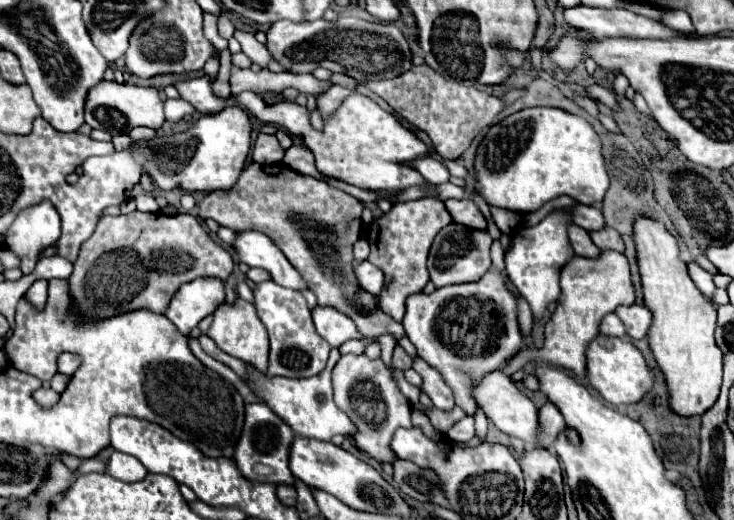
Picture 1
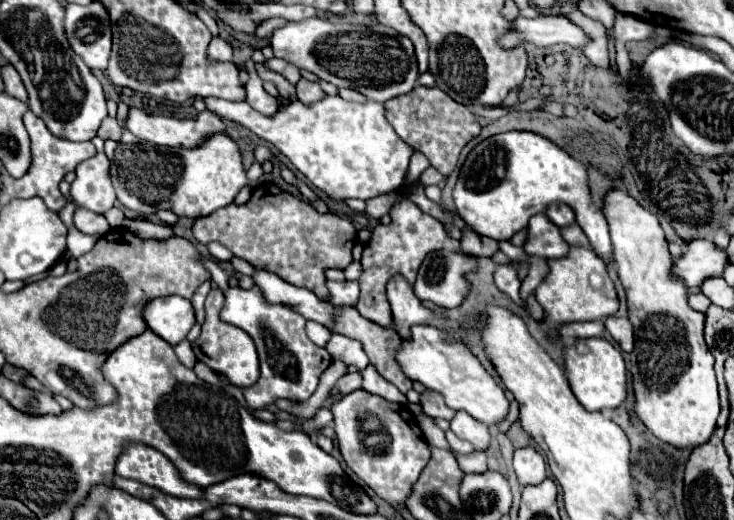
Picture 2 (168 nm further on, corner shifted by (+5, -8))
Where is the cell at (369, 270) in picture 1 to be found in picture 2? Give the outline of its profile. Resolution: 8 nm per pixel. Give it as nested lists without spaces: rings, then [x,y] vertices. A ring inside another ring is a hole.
[[[358,280],[354,282],[328,282],[328,290],[330,290],[330,298],[334,304],[346,304],[346,306],[354,306],[356,300],[360,298],[360,284]]]

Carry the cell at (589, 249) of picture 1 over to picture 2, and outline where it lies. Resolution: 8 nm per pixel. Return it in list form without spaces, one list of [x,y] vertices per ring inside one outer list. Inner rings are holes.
[[[536,214],[528,224],[528,240],[524,250],[536,256],[564,258],[570,252],[570,246],[562,238],[560,228],[556,228],[556,224],[552,224],[546,214]]]

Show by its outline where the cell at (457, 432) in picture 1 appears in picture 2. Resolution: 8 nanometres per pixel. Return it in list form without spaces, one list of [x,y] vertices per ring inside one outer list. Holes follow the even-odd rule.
[[[448,430],[446,432],[446,440],[448,440],[448,444],[452,446],[452,450],[456,450],[456,452],[462,452],[462,454],[468,454],[468,452],[472,452],[474,450],[474,446],[470,444],[470,442],[466,442],[466,440],[460,440],[452,430]]]

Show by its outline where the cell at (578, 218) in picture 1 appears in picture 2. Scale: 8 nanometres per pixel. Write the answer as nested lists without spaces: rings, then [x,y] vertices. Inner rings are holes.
[[[552,204],[548,210],[546,210],[546,216],[560,228],[564,226],[570,226],[576,222],[576,216],[572,212],[572,208],[568,208],[566,204]]]

